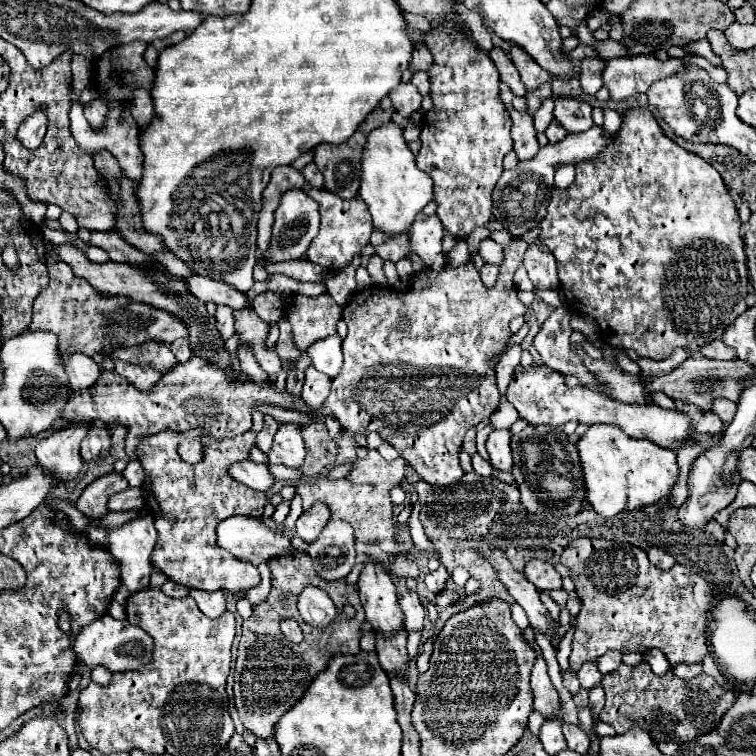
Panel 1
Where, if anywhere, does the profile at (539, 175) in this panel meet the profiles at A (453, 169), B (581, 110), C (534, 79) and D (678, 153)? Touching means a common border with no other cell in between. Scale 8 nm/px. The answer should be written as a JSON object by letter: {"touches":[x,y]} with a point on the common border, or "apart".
{"A":{"touches":[492,193]},"B":{"touches":[581,130]},"C":"apart","D":{"touches":[600,153]}}

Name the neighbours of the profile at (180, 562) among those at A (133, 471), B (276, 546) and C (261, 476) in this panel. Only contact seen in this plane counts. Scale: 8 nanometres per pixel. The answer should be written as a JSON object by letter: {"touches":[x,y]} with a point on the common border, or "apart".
{"A":{"touches":[144,471]},"B":{"touches":[228,550]},"C":{"touches":[240,481]}}

